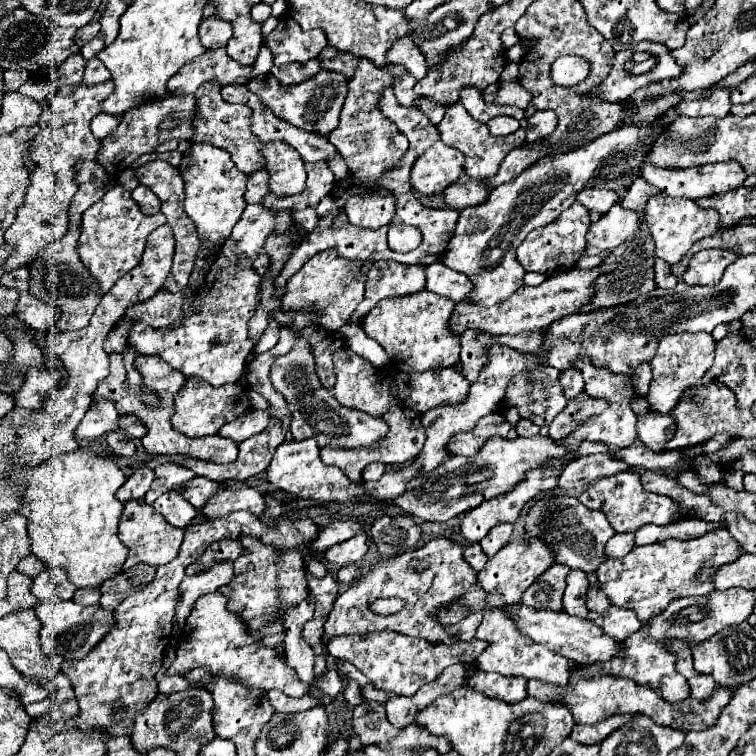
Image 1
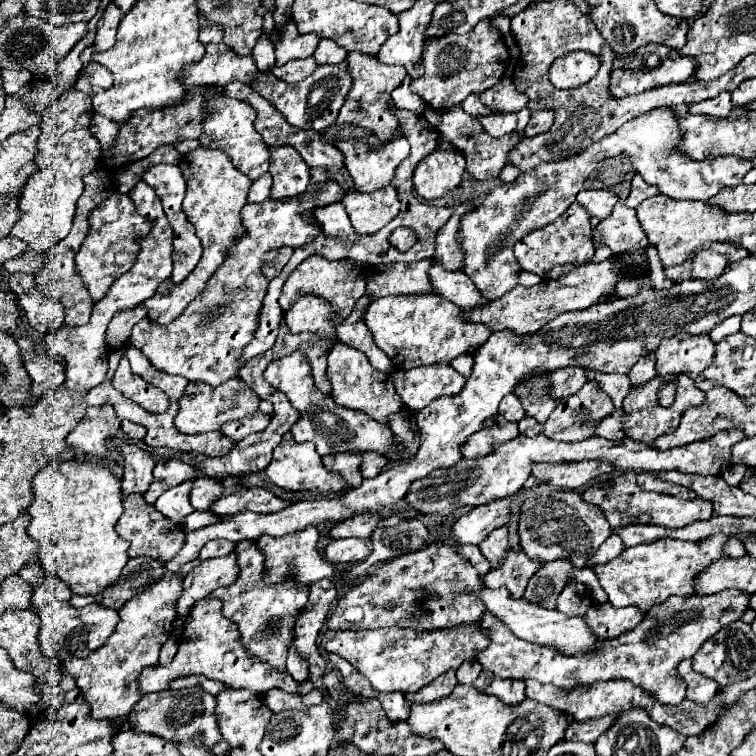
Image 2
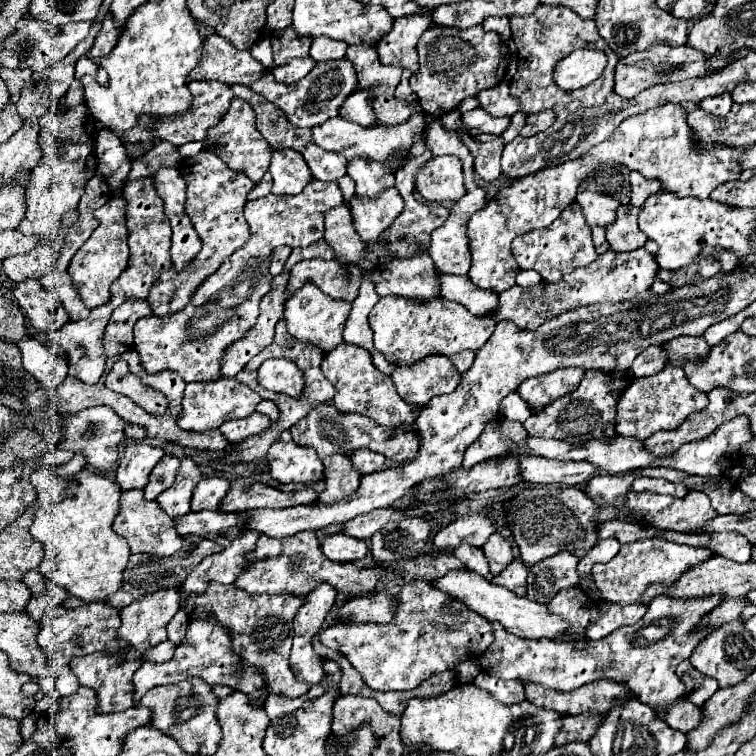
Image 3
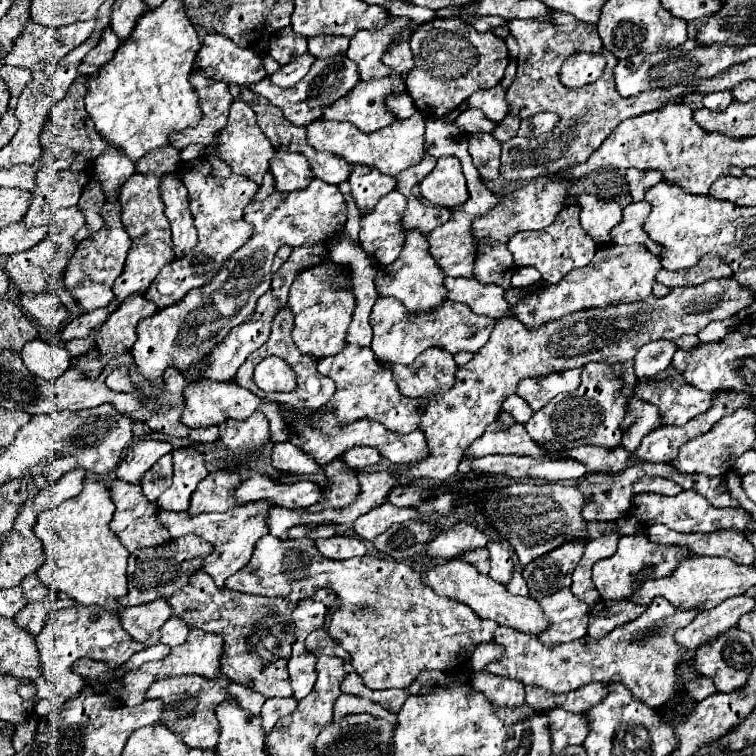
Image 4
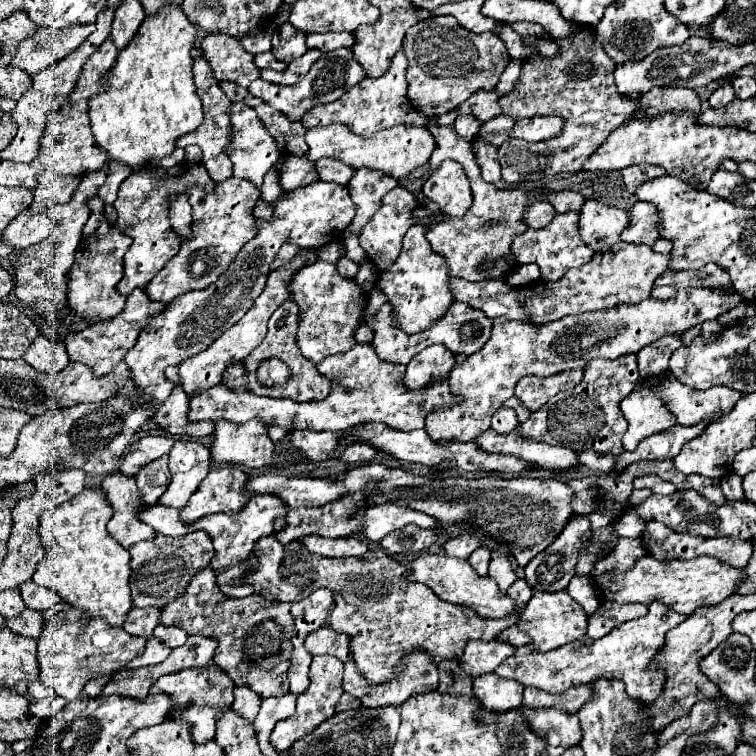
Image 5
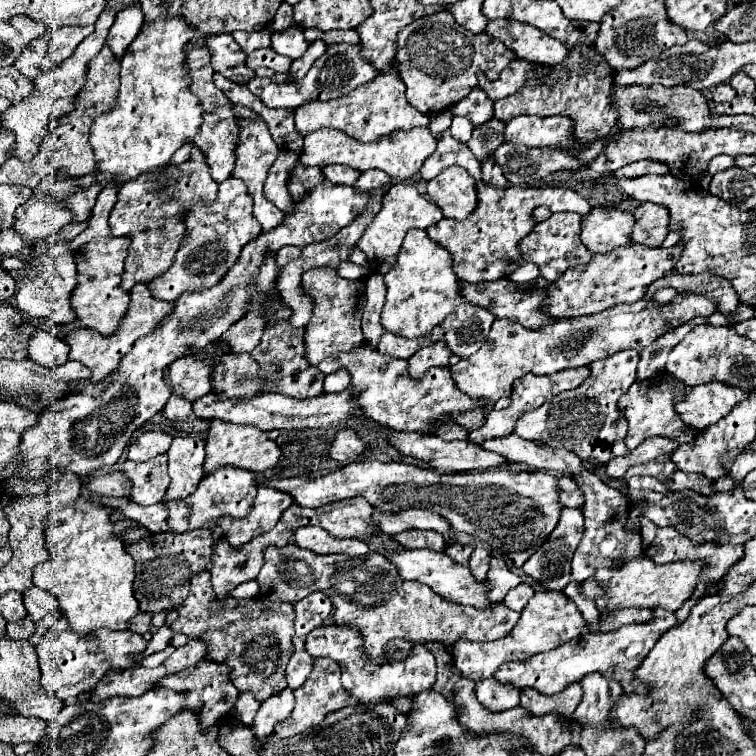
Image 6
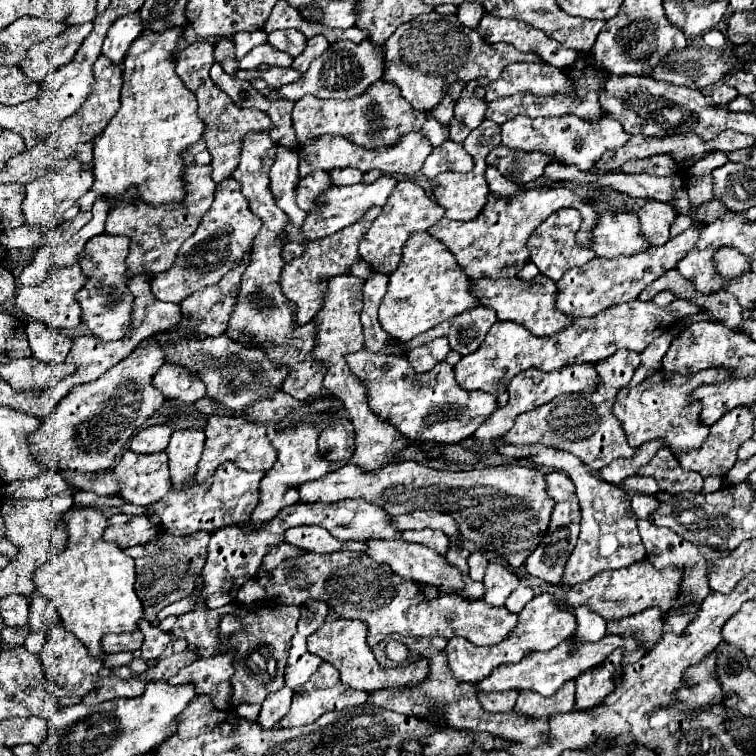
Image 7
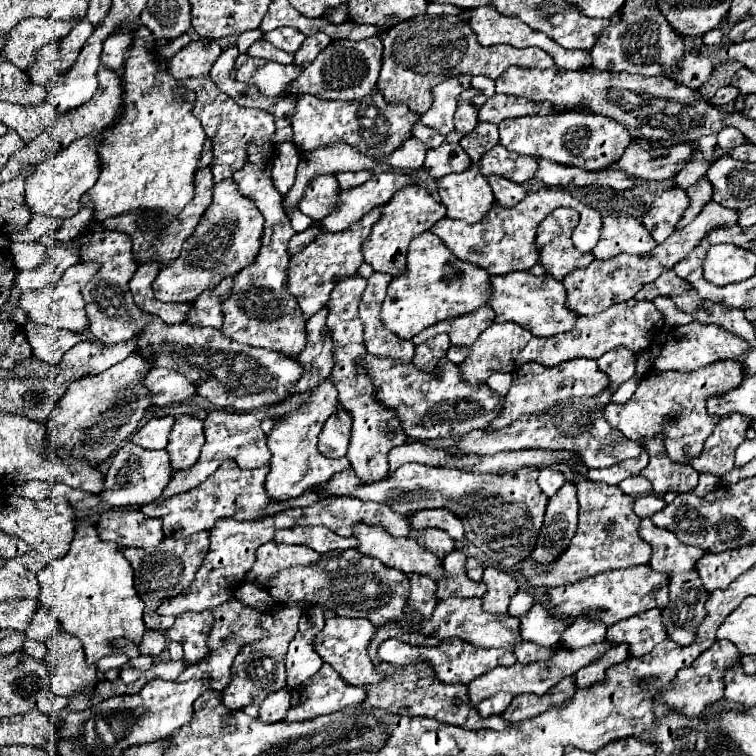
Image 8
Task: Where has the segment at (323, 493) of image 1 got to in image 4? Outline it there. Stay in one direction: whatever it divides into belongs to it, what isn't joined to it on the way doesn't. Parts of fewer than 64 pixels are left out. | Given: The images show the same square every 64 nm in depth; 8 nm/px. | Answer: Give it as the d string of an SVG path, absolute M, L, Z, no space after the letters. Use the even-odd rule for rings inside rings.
M290 442L274 444L272 464L286 474L310 474L318 470L318 464L314 464L310 456L300 452L300 448L294 448Z

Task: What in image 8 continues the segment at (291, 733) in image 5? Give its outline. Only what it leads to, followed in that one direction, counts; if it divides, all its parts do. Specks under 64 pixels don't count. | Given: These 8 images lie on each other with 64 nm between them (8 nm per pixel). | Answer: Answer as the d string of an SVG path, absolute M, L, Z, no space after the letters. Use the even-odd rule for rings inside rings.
M330 664L292 690L292 706L286 714L288 722L308 720L322 714L332 714L350 706L362 704L366 690L346 684Z

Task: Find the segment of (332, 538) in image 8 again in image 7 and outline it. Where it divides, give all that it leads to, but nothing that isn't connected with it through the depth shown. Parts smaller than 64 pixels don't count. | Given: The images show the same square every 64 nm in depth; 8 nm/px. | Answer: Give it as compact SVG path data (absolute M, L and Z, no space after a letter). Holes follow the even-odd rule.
M298 526L290 528L284 534L286 542L304 548L308 552L324 554L324 552L338 552L338 550L350 550L350 552L364 552L366 544L356 540L338 540L330 536L330 532L322 526Z

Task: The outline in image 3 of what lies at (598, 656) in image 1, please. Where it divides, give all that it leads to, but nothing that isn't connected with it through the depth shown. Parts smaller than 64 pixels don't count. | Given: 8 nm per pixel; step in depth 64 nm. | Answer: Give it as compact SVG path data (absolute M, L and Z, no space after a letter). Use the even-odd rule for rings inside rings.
M456 568L456 570L448 570L448 574L434 578L430 582L434 588L438 588L440 592L458 598L460 602L464 602L470 610L478 612L480 616L484 616L490 622L500 622L508 632L522 636L522 638L552 638L558 640L562 638L562 632L566 632L566 622L554 614L548 612L548 608L544 604L538 604L530 598L522 598L516 596L514 592L510 592L508 588L502 588L498 584L492 584L488 578L480 576L474 570L468 568Z

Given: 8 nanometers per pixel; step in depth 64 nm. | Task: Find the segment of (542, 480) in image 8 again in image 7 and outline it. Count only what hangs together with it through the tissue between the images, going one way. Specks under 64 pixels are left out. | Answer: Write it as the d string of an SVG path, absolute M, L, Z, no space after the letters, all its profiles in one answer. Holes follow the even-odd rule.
M558 470L548 472L544 474L544 480L546 480L546 492L550 498L554 496L554 500L564 500L574 492L574 484L564 472L558 472Z

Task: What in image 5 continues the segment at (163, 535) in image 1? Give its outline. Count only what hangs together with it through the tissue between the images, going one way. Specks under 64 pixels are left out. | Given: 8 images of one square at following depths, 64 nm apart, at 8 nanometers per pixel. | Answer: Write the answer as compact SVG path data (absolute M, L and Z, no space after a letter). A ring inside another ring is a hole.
M114 472L102 480L100 488L113 508L113 516L108 522L108 532L114 538L118 538L118 542L124 548L156 536L152 528L148 528L134 516L138 508L144 508L134 478Z

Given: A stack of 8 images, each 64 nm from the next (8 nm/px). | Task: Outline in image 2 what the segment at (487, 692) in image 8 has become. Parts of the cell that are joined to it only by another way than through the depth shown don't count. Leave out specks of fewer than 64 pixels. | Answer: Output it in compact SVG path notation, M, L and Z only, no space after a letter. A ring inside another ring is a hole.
M726 590L710 596L670 596L666 602L654 604L636 628L626 630L616 638L602 640L590 652L578 656L562 654L552 646L518 640L500 620L494 620L494 616L486 612L482 616L482 628L488 630L492 642L480 654L478 662L498 678L532 678L542 684L554 684L562 690L586 686L598 680L622 678L646 690L662 704L680 704L686 696L686 682L678 676L676 666L680 660L692 658L700 644L714 636L722 626L742 618L748 608L748 598L750 596L742 596L742 592ZM726 608L730 608L730 612L726 612Z

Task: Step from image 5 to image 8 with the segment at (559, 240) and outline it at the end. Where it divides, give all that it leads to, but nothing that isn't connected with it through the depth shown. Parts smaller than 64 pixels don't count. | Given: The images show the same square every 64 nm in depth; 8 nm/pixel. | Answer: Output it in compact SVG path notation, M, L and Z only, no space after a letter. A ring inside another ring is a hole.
M558 208L538 226L536 244L542 252L540 264L546 266L548 274L556 280L562 280L568 272L584 268L594 260L592 252L576 250L570 240L578 218L574 208Z

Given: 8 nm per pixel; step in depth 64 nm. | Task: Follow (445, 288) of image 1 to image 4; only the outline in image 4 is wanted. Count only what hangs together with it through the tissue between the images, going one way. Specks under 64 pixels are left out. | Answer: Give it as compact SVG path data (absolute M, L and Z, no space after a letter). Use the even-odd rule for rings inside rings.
M446 278L444 286L448 290L448 298L454 302L468 304L474 312L490 316L490 318L504 318L512 316L512 306L506 302L506 290L496 284L482 284L474 278Z

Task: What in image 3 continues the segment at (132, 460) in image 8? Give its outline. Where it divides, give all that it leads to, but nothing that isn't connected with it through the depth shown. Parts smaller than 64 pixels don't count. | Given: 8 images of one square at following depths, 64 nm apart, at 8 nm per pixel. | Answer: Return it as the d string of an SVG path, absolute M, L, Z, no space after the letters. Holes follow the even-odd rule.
M164 456L156 466L154 470L150 472L150 478L148 478L148 484L144 488L144 496L146 500L156 500L156 496L164 490L168 490L172 484L174 484L174 478L176 478L176 472L178 472L178 464L180 460L176 456Z

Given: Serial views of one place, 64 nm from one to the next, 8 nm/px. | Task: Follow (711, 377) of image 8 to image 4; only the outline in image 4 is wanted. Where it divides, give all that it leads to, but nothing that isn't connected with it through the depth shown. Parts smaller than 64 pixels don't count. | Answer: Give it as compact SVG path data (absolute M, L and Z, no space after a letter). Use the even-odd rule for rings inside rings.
M638 398L628 400L626 414L630 418L634 418L634 422L624 432L622 446L632 452L632 450L636 450L640 446L640 442L642 442L642 438L646 434L650 434L652 430L656 430L662 424L662 414L660 414L660 410L658 410L656 404L646 402L646 400L638 400Z

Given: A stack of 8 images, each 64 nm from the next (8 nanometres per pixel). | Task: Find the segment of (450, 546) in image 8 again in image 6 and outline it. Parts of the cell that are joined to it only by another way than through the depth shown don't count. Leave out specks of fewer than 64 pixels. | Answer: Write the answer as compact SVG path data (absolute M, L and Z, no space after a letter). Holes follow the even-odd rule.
M406 530L396 536L398 544L404 548L432 548L432 550L444 550L446 540L442 534L432 530Z

